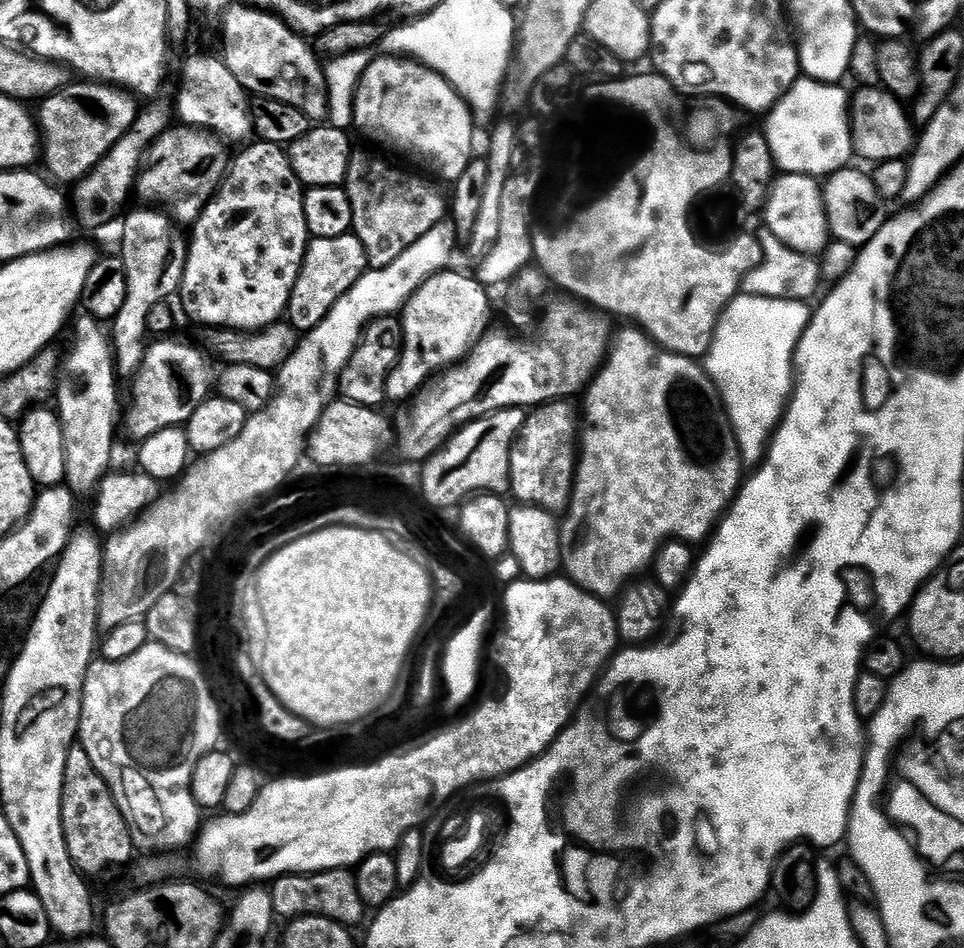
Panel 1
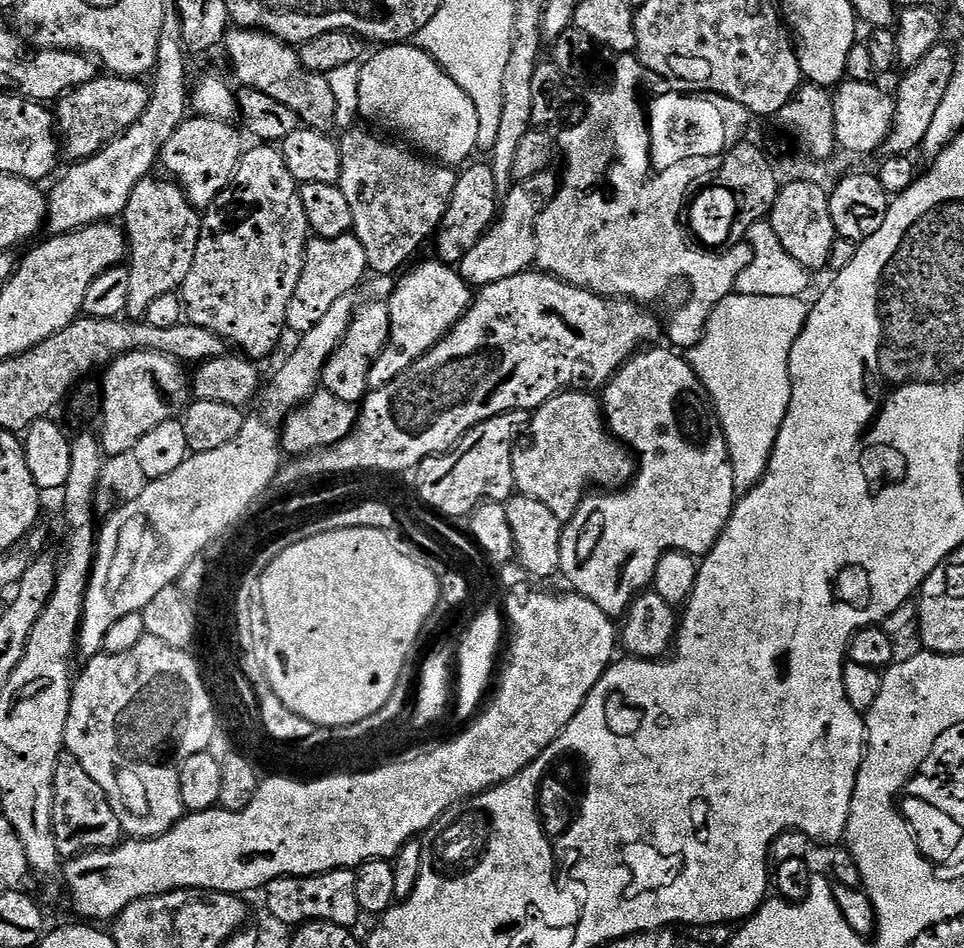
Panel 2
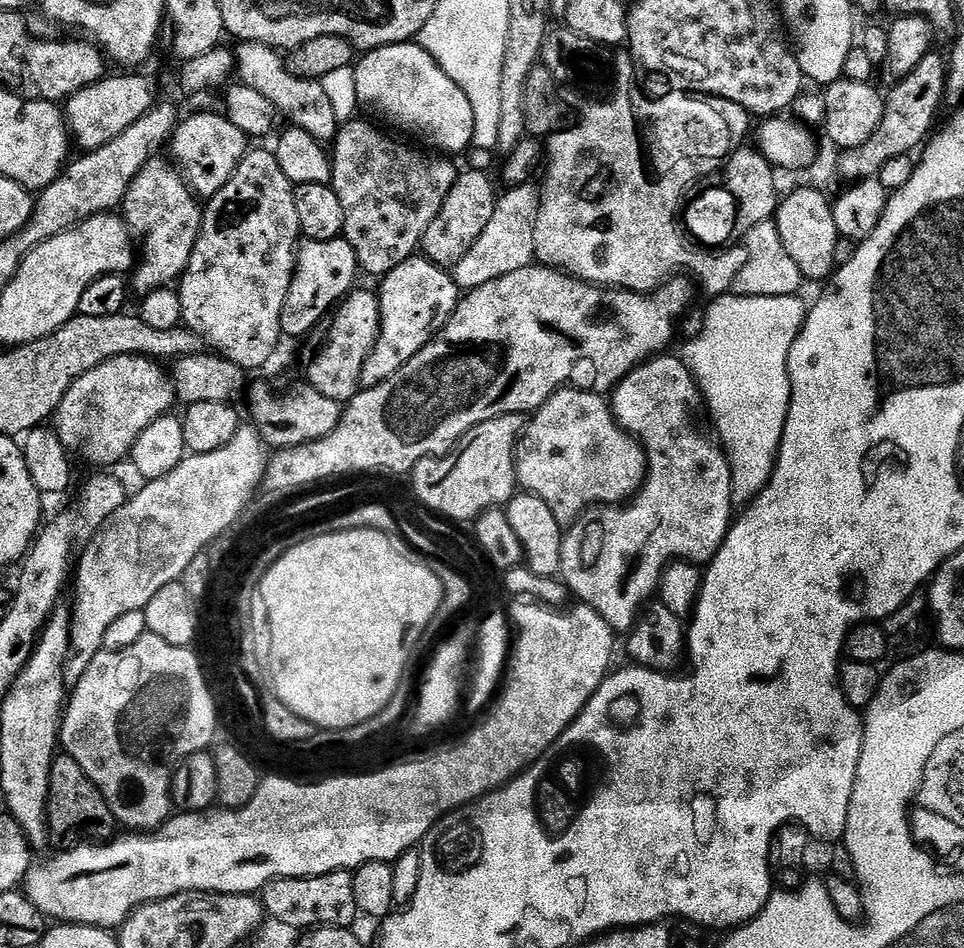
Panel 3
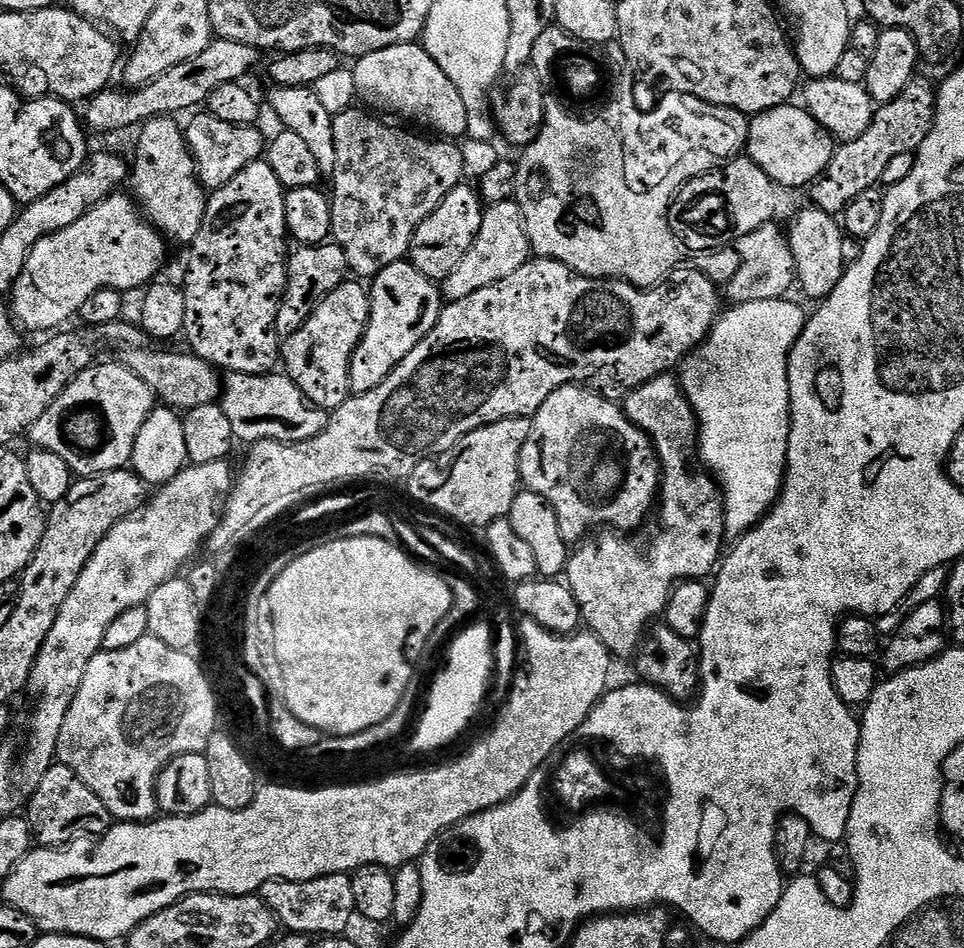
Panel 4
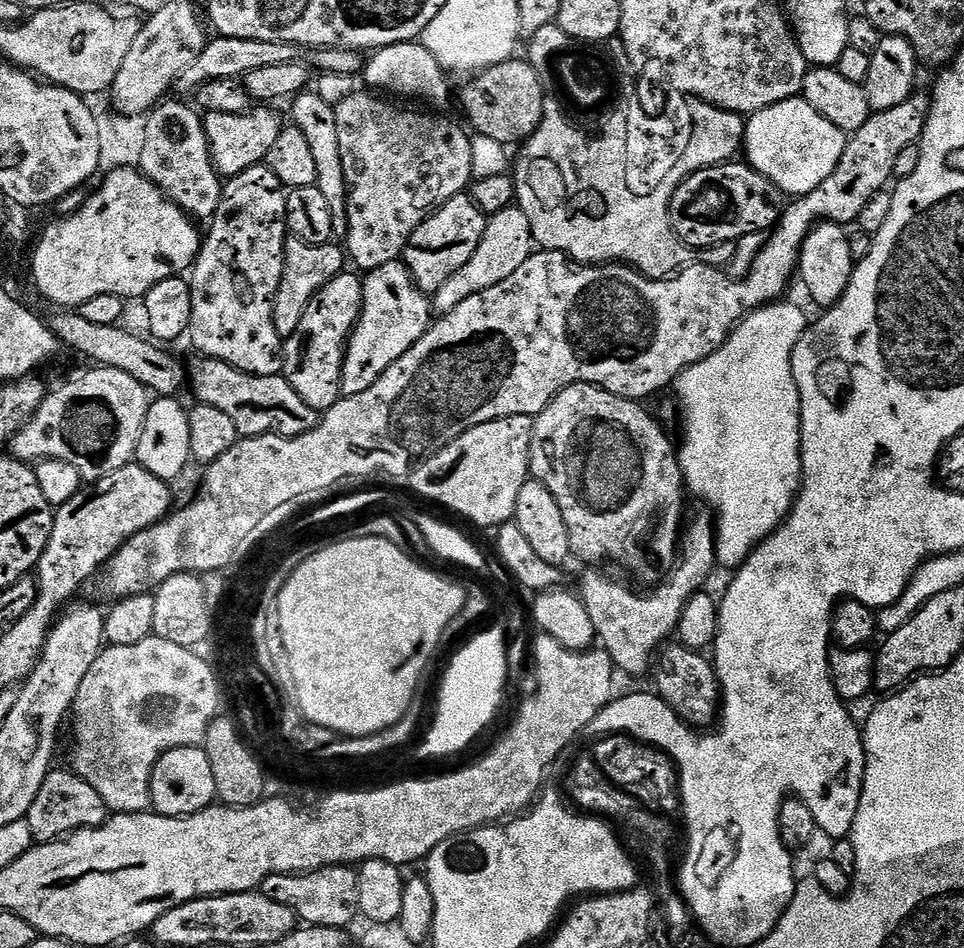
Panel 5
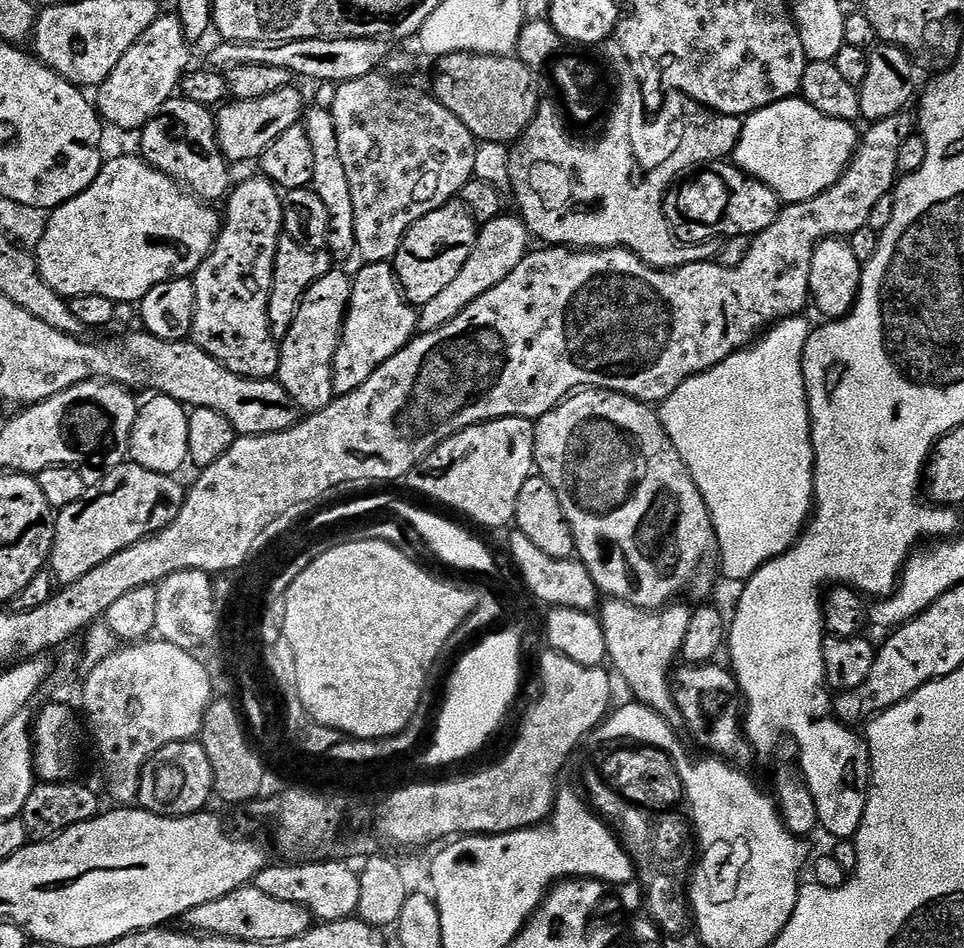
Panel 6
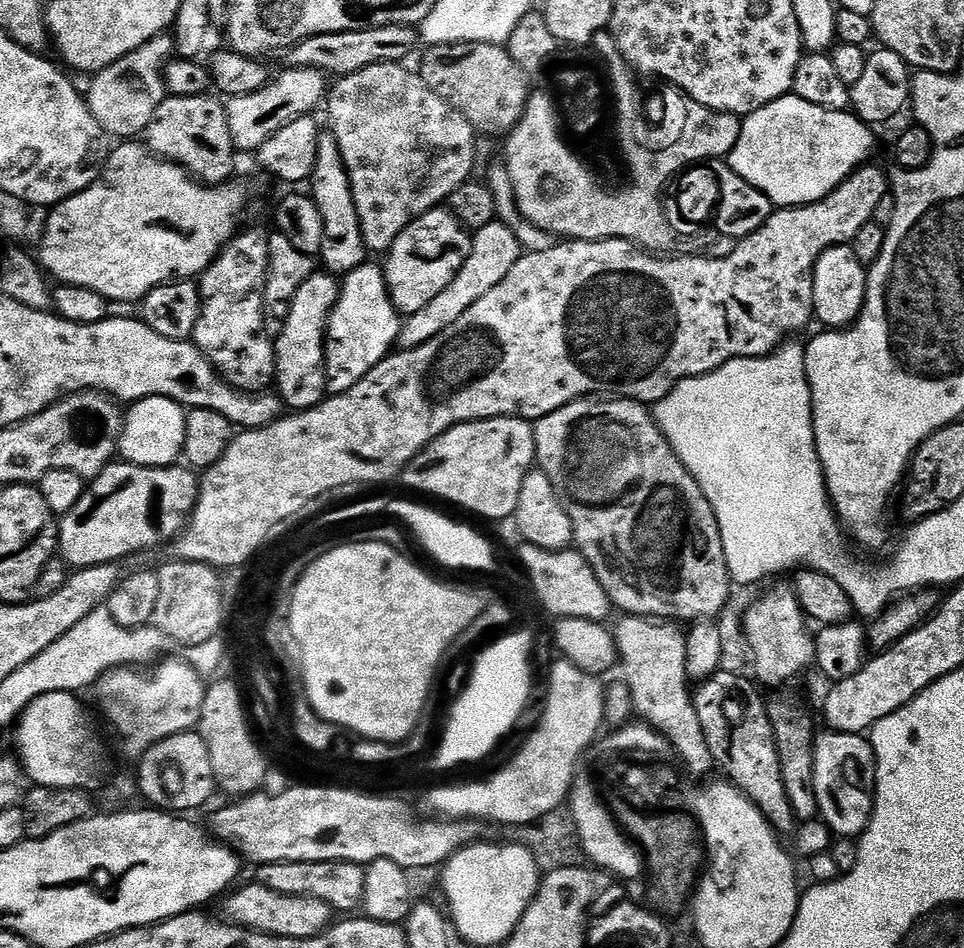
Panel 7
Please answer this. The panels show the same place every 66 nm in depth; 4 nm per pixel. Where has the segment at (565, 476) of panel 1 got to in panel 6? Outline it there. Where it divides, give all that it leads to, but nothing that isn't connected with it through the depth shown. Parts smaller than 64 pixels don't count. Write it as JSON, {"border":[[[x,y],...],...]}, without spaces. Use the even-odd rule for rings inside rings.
{"border":[[[585,388],[571,393],[568,399],[562,401],[557,408],[550,410],[535,421],[535,471],[546,482],[560,480],[560,476],[554,476],[554,438],[562,442],[568,426],[574,426],[586,414],[586,410],[620,410],[622,426],[636,426],[638,436],[642,432],[648,432],[640,440],[646,444],[644,454],[648,456],[648,480],[646,480],[646,484],[636,484],[636,492],[632,492],[630,496],[624,496],[618,502],[618,510],[608,512],[606,518],[592,518],[592,516],[586,516],[584,512],[572,510],[568,498],[562,498],[562,510],[566,514],[566,522],[574,534],[575,555],[580,563],[586,566],[586,570],[590,570],[597,589],[600,589],[605,597],[621,600],[636,608],[659,610],[684,598],[687,592],[696,600],[702,599],[711,590],[712,579],[718,576],[720,562],[720,547],[716,541],[712,515],[708,513],[706,502],[702,498],[694,478],[688,473],[688,468],[684,465],[683,458],[678,454],[674,442],[670,442],[659,415],[649,405],[617,392],[607,392],[604,388]]]}

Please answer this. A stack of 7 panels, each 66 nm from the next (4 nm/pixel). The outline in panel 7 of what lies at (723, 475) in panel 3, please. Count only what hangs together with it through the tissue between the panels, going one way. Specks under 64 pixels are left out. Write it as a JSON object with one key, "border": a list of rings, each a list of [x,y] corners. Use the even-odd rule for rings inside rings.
{"border":[[[625,615],[614,627],[619,667],[624,667],[623,683],[632,695],[632,711],[649,728],[667,738],[671,751],[696,776],[713,771],[712,755],[698,722],[686,670],[686,632],[679,623],[657,622],[642,616]]]}

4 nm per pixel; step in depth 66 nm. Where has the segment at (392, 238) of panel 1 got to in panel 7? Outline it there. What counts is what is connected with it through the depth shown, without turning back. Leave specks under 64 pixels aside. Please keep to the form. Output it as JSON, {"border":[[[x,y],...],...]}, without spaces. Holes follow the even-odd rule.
{"border":[[[403,63],[371,64],[366,70],[358,70],[349,76],[339,77],[326,100],[328,120],[332,136],[342,150],[346,170],[350,174],[354,206],[358,210],[358,222],[362,226],[362,238],[369,253],[387,253],[414,218],[426,214],[432,208],[441,207],[458,186],[469,183],[472,167],[478,159],[478,134],[426,82],[419,71],[412,72]]]}

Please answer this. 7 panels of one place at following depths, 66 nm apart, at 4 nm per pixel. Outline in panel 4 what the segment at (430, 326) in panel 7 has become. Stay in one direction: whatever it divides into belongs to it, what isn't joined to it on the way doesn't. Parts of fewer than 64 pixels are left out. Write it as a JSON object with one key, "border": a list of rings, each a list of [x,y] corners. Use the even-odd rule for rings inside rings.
{"border":[[[507,200],[501,204],[493,204],[485,211],[482,230],[466,258],[460,263],[460,268],[442,281],[443,295],[449,301],[466,298],[502,278],[510,278],[514,270],[522,270],[525,262],[533,259],[533,256],[528,224],[519,203],[516,200]]]}

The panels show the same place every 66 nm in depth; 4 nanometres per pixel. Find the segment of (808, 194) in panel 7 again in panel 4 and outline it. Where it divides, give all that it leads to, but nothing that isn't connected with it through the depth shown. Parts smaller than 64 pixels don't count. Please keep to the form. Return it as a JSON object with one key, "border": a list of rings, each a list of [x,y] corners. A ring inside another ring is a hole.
{"border":[[[787,103],[780,105],[779,108],[771,108],[765,112],[755,113],[748,125],[746,152],[747,155],[752,157],[755,164],[762,166],[762,170],[766,170],[766,174],[770,174],[770,178],[785,189],[804,187],[804,189],[807,189],[809,185],[823,176],[828,168],[828,163],[832,161],[834,138],[808,113],[807,108],[803,106],[792,107],[791,103]]]}

